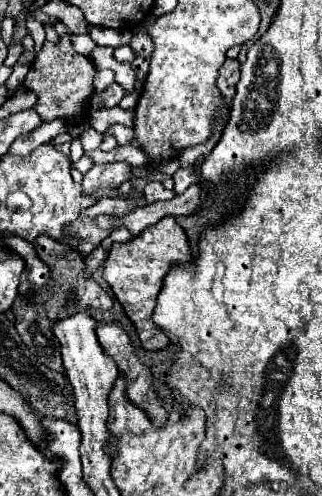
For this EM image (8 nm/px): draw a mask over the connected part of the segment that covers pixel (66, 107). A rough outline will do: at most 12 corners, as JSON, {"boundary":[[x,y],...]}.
{"boundary":[[44,41],[24,87],[44,121],[86,117],[90,57]]}

